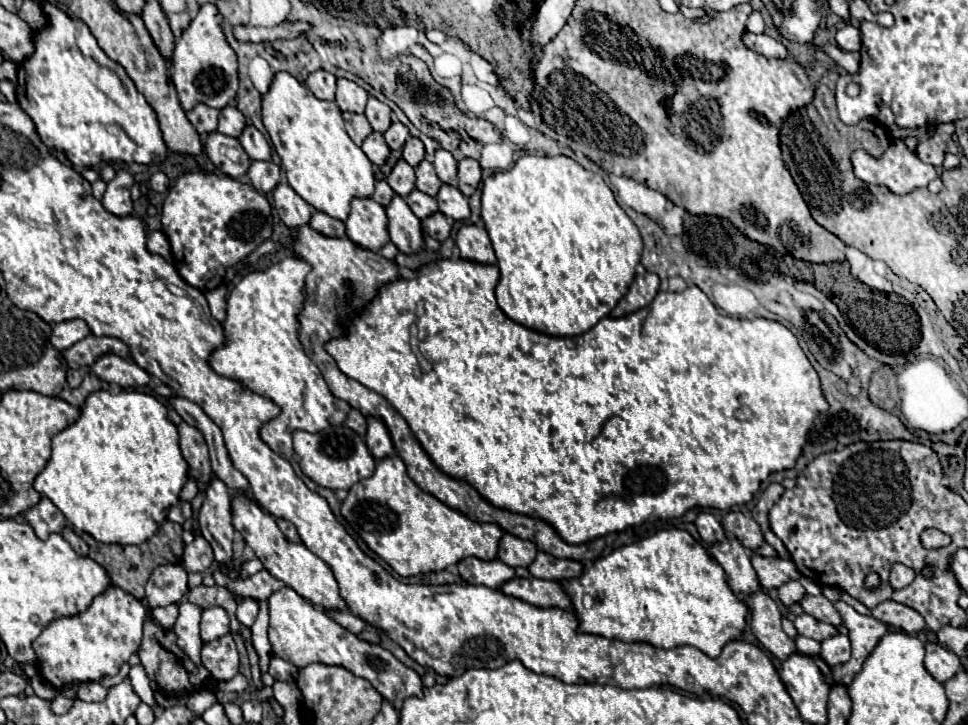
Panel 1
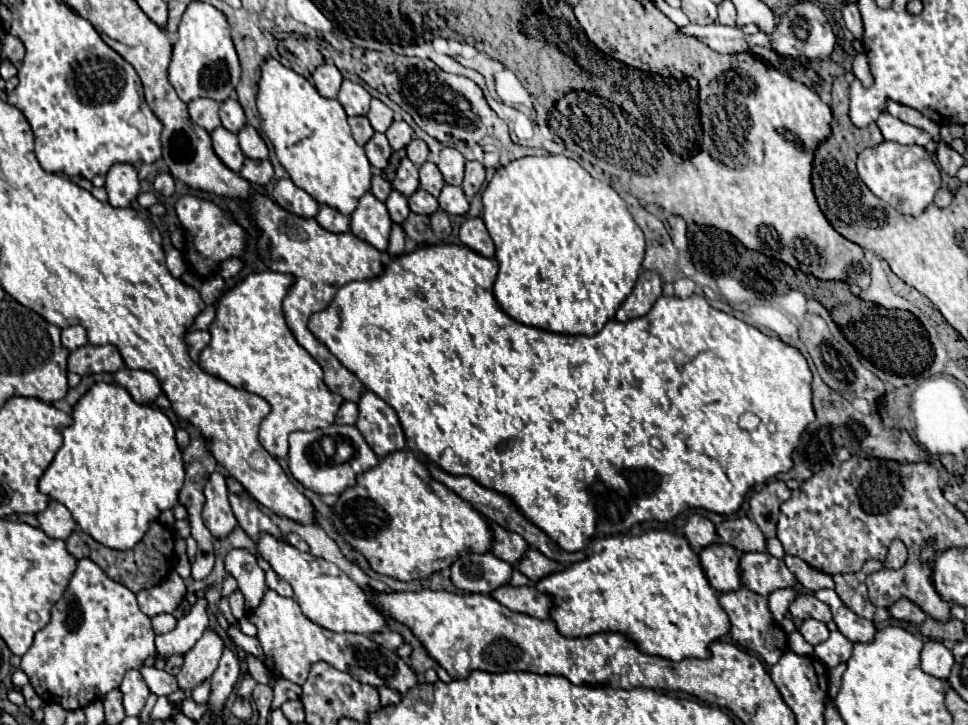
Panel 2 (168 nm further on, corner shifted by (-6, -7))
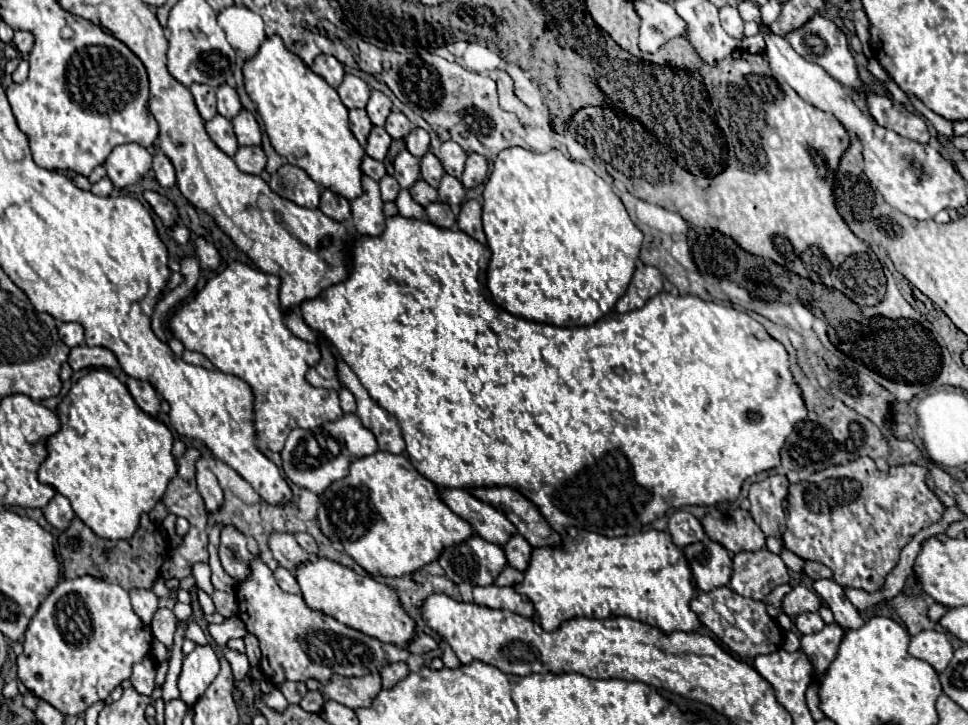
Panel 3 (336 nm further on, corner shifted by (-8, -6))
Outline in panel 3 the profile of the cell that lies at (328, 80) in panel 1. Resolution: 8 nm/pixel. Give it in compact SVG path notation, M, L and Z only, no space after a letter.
M327 54L317 56L315 62L313 62L313 66L311 66L311 70L313 70L315 74L319 74L319 76L321 76L329 86L333 86L333 88L337 88L337 86L343 82L343 76L345 76L343 64L341 64L337 58L327 56Z

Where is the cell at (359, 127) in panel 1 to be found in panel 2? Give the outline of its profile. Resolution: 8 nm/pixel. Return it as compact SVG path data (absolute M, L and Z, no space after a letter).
M349 117L349 125L351 125L353 139L355 139L359 145L365 145L365 143L373 137L373 133L375 133L367 117Z

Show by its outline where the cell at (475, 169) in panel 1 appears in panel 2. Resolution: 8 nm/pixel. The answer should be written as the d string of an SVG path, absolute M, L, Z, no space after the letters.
M467 161L465 165L465 179L463 179L463 191L471 199L485 181L485 167L479 161Z

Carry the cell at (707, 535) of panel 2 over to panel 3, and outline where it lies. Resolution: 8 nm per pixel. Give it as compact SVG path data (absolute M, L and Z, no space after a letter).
M677 510L669 518L669 534L673 536L673 542L679 548L685 548L693 542L701 542L705 538L705 530L701 526L701 520L685 510Z

